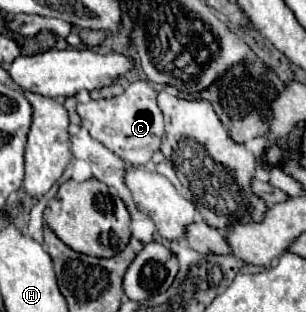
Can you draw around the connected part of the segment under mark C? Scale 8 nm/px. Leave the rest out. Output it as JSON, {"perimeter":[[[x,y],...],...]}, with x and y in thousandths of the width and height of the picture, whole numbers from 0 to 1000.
{"perimeter":[[[474,256],[422,269],[422,282],[402,301],[369,308],[356,321],[291,321],[284,333],[252,333],[252,359],[258,359],[258,372],[278,391],[291,391],[291,429],[297,429],[297,442],[310,442],[337,468],[350,468],[363,487],[376,487],[389,506],[402,506],[422,526],[474,526],[474,519],[487,519],[493,500],[526,468],[533,359],[513,340],[513,295],[507,295],[507,282],[487,263],[474,263]]]}

